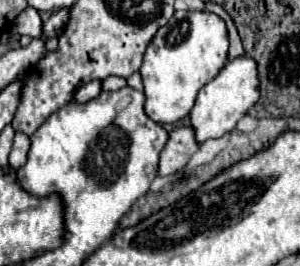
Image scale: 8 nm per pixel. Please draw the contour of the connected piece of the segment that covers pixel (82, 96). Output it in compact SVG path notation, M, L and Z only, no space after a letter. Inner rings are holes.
M89 81L87 85L83 85L77 93L75 93L75 101L77 103L87 103L91 99L95 99L101 93L101 81Z

